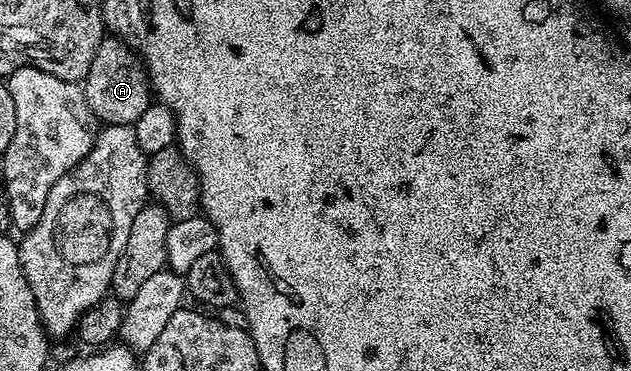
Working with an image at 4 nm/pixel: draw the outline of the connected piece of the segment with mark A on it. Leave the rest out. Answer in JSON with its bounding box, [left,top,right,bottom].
[82,36,154,126]

